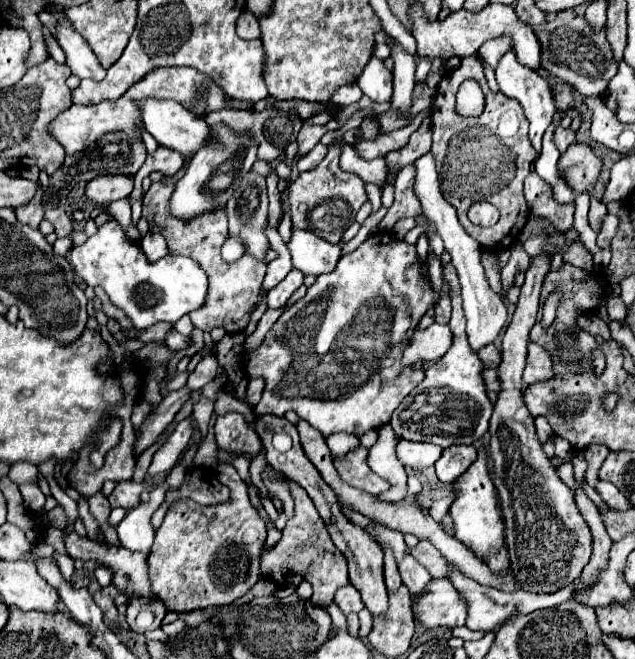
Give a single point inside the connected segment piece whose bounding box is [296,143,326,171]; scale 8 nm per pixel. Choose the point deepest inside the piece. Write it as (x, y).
(310, 160)

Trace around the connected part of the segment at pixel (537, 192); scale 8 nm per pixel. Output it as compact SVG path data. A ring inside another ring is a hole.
M532 171L532 173L526 177L524 197L526 197L526 203L528 203L530 211L532 211L532 215L548 217L548 219L552 221L552 225L562 233L564 207L558 205L558 203L552 199L552 189L550 189L550 185L548 185L536 171Z

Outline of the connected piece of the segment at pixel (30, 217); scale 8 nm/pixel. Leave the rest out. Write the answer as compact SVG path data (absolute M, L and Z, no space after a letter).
M38 189L38 195L34 195L34 199L26 205L26 207L20 207L16 211L16 217L26 223L28 227L36 229L40 225L40 221L44 219L44 209L42 209L42 189Z

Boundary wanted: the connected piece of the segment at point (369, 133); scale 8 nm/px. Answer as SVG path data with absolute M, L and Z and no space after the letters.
M374 117L364 119L364 121L362 121L362 125L360 125L362 139L376 139L376 135L378 135L378 121L376 121L376 119L374 119L374 121L370 121L370 119L374 119Z

